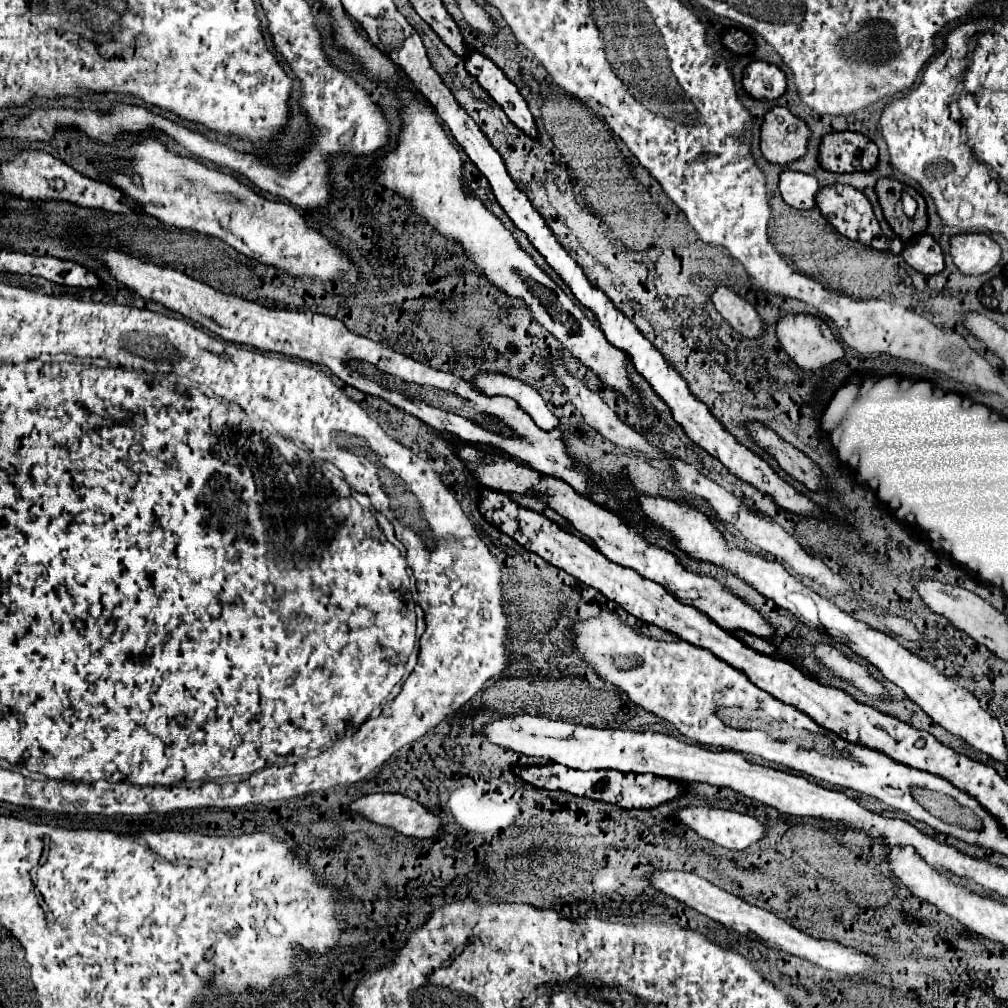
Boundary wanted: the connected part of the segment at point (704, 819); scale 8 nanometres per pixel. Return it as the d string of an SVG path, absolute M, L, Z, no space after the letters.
M692 805L692 807L680 807L676 809L674 817L686 825L688 829L696 831L700 837L726 847L726 849L736 849L742 851L754 843L758 843L760 839L766 837L766 825L762 821L758 821L756 817L738 813L738 811L728 811L728 809L714 809L714 807L700 807L700 805Z

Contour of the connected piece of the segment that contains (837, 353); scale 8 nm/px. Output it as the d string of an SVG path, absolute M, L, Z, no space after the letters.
M784 315L776 323L776 333L778 333L780 345L790 355L790 359L800 369L806 369L806 371L816 371L816 369L828 367L834 361L842 361L846 355L842 343L834 337L832 329L820 317L814 317L814 315Z

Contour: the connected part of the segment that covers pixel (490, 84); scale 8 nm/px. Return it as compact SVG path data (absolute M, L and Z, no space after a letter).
M476 51L466 57L466 67L468 73L474 75L476 81L482 85L482 89L486 89L488 95L502 107L508 119L528 137L538 139L538 129L528 109L528 103L518 93L518 87L510 79L506 79L502 69L498 69L490 59Z

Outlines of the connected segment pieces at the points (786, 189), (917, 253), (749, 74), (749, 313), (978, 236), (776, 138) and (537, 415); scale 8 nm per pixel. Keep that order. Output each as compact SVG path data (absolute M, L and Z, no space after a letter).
M784 171L780 175L780 193L782 199L794 209L814 209L816 193L820 185L814 175Z
M920 235L916 243L908 243L908 247L904 247L902 251L902 257L910 267L924 275L936 275L944 269L942 249L930 235Z
M754 61L746 67L742 85L754 99L774 101L786 93L786 75L776 65Z
M718 287L714 297L714 307L720 311L720 315L744 337L748 339L758 339L764 335L764 321L760 319L758 311L744 301L742 297L738 297L732 289L728 287Z
M966 233L952 237L950 253L954 265L964 275L984 275L1002 257L1000 245L992 241L986 233Z
M774 107L762 123L760 147L770 163L788 165L806 155L810 129L802 119L796 119L786 107Z
M480 373L474 381L472 381L480 391L484 391L484 395L504 395L514 399L524 411L528 411L528 415L534 419L534 423L538 427L542 427L544 431L550 431L550 427L560 425L558 419L550 413L550 409L546 407L544 399L540 397L538 391L534 391L530 385L506 377L506 375L492 375L492 373Z

